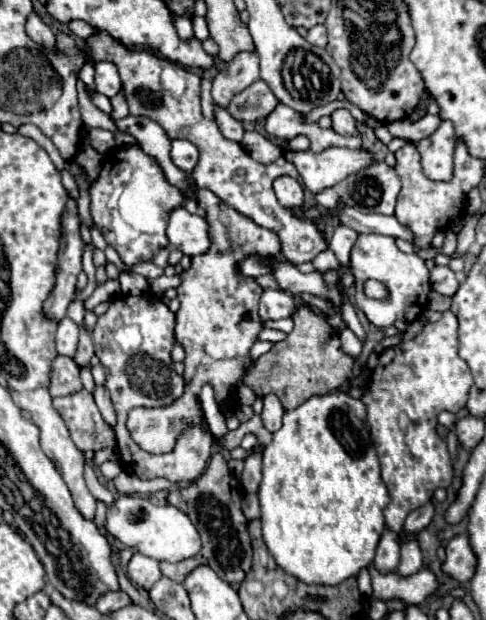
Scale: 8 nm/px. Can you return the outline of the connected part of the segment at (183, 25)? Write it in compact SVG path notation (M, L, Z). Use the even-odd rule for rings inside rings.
M176 16L176 18L174 18L174 28L176 28L180 40L190 40L190 38L194 38L192 22L190 22L188 18L184 18L184 16Z

